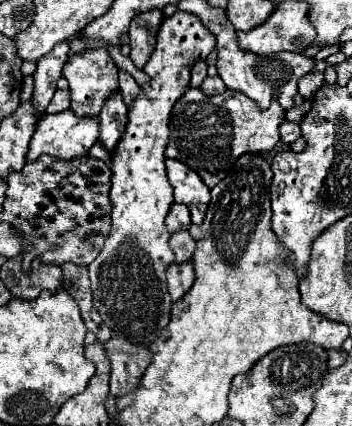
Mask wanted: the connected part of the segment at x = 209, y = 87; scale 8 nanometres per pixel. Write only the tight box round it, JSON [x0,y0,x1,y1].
[199,77,227,97]

